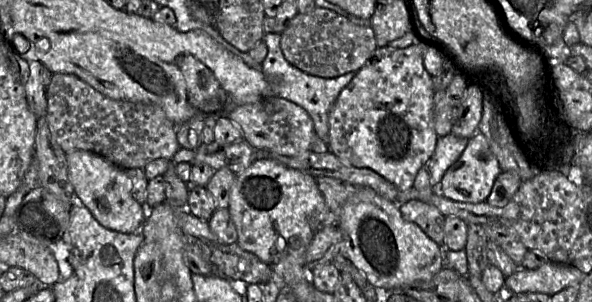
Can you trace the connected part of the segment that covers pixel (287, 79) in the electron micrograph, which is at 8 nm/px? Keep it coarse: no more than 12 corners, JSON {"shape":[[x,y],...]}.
{"shape":[[265,34],[271,94],[305,109],[328,145],[330,111],[356,73],[308,74]]}

